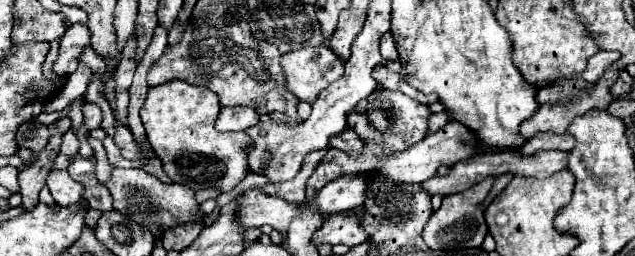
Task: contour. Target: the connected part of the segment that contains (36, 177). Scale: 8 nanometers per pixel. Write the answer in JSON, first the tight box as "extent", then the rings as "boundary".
{"extent":[19,130,61,212],"boundary":[[[53,130],[53,136],[49,140],[49,144],[45,146],[45,150],[37,152],[37,162],[25,170],[19,172],[19,186],[21,186],[21,196],[23,196],[23,208],[29,212],[37,206],[39,202],[39,190],[45,186],[45,178],[49,176],[49,172],[53,170],[53,160],[59,154],[59,146],[61,146],[61,136],[57,130]]]}

